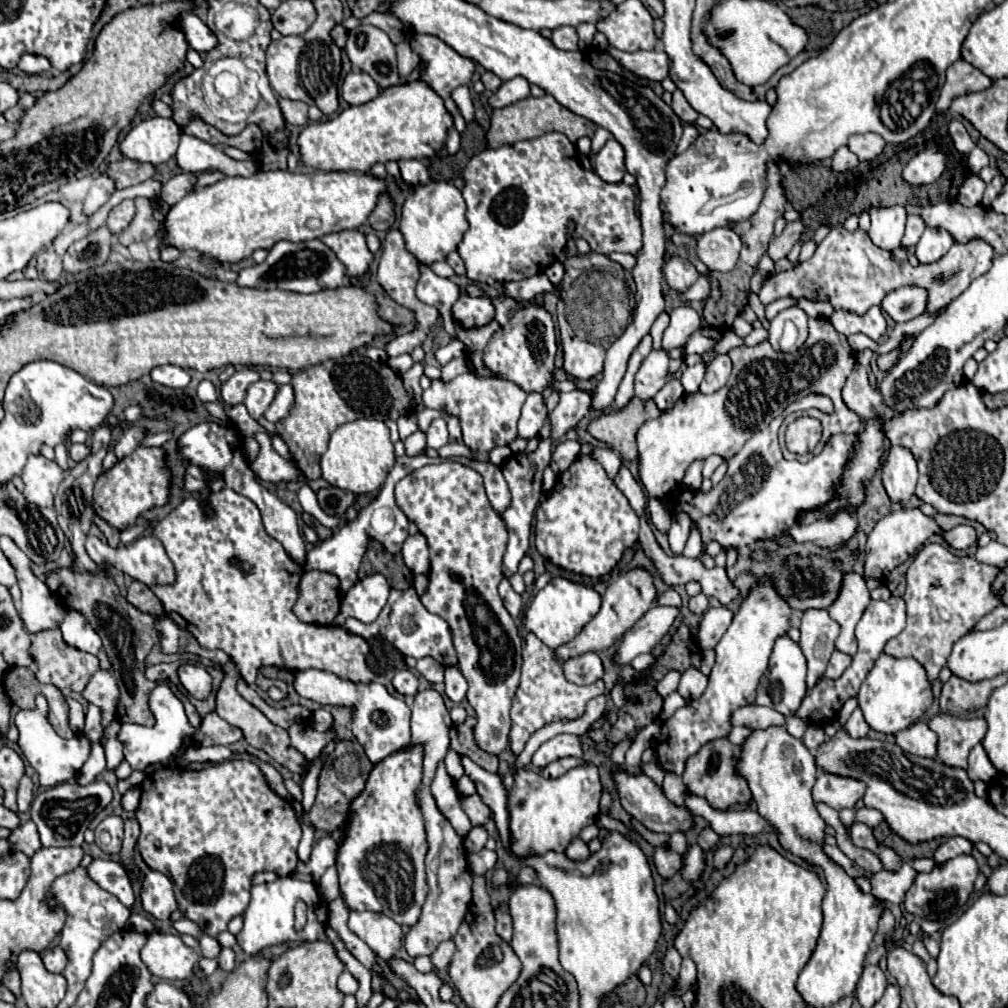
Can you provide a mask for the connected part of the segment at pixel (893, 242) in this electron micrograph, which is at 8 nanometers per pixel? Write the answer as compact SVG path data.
M896 204L890 208L872 208L870 210L872 226L868 230L870 240L882 250L900 248L900 240L904 236L906 224L906 208Z

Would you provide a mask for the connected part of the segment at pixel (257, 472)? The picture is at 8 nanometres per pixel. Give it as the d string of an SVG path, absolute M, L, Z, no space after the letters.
M256 432L254 438L260 442L260 454L256 460L252 460L248 466L254 472L254 476L258 480L264 482L296 482L296 480L306 480L306 476L302 472L296 470L296 466L292 466L288 460L284 460L282 456L278 456L272 446L270 446L270 436L266 432Z

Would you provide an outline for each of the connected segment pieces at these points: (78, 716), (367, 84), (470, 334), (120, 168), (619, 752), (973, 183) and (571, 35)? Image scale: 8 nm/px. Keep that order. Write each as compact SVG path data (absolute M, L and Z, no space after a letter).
M66 696L64 698L66 700L66 704L68 704L68 718L70 718L70 728L76 732L76 734L80 734L82 732L82 728L84 728L84 710L82 710L82 706L76 702L76 700L72 700L70 696Z
M348 72L342 84L342 98L348 104L364 104L376 98L380 88L374 84L372 78L368 78L366 72Z
M490 322L482 328L472 328L472 330L466 330L466 328L456 324L458 340L468 346L468 350L472 354L470 360L472 360L472 366L474 366L478 376L490 376L490 372L482 366L482 352L484 352L484 346L488 344L490 336L496 332L496 328L498 328L498 322Z
M122 158L118 162L112 162L108 166L106 174L116 180L116 188L128 188L128 186L134 186L134 184L140 184L144 180L154 178L156 176L156 166Z
M626 738L626 742L614 744L612 754L610 754L610 760L616 762L616 764L622 764L622 762L624 762L624 754L626 754L626 750L630 748L630 744L632 744L632 738Z
M970 176L964 180L964 184L958 190L958 202L962 202L962 206L978 206L982 200L986 184L978 178L978 176Z
M572 26L556 28L552 34L552 44L560 50L578 50L578 34Z

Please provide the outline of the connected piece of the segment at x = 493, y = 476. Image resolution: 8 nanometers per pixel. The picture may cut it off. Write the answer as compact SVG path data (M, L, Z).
M452 458L452 460L458 460L460 464L474 468L484 478L486 496L498 514L502 514L510 506L510 490L498 466L494 466L492 462L480 462L480 460L468 460L468 458Z

